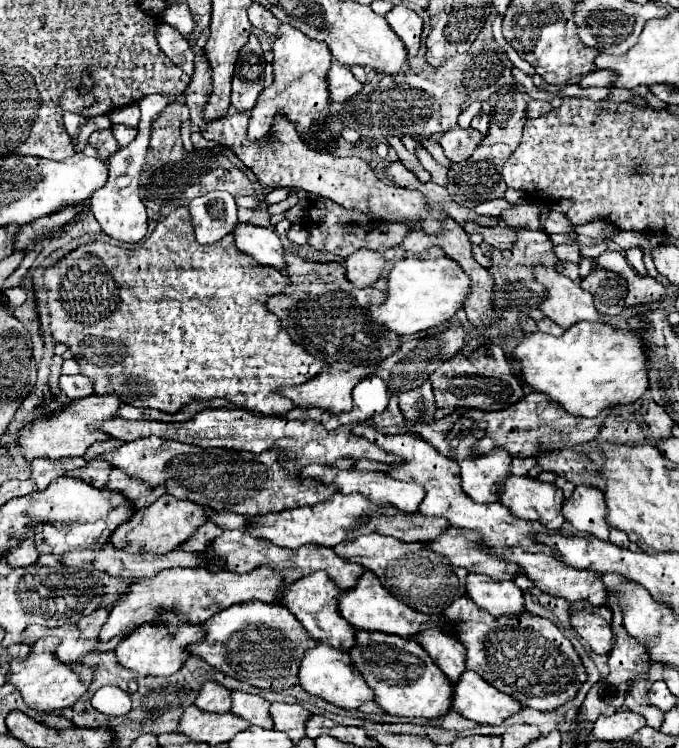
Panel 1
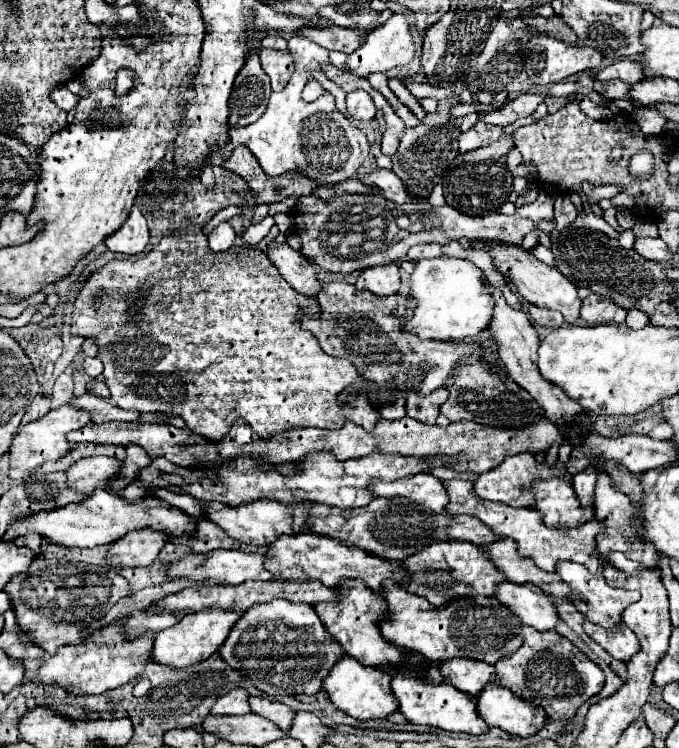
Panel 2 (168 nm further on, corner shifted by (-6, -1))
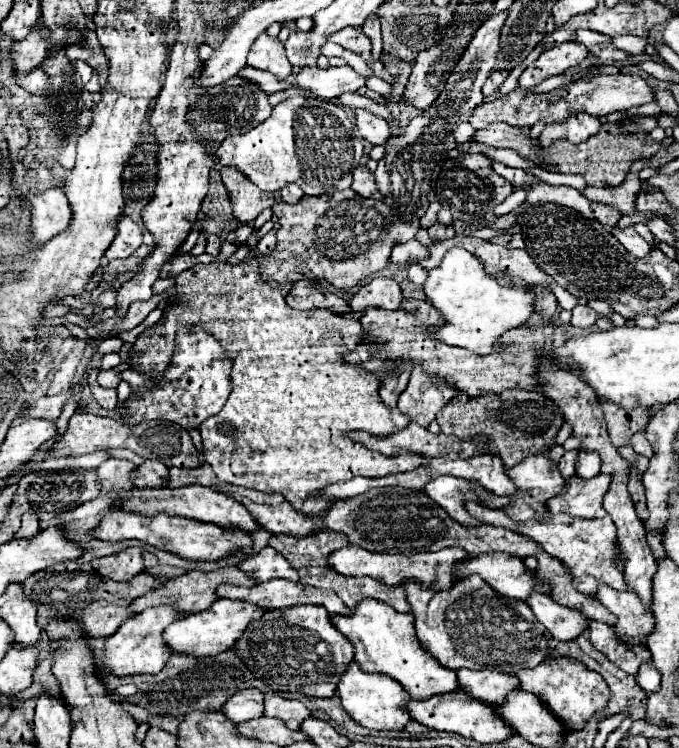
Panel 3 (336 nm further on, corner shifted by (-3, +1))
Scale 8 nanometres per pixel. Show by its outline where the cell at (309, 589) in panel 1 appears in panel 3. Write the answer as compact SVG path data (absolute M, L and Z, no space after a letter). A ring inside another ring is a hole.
M364 599L354 609L352 617L332 617L332 623L354 645L354 659L362 671L384 673L396 679L410 693L412 699L424 701L428 697L444 695L458 689L456 673L434 661L434 657L418 643L412 613L398 613L386 603Z

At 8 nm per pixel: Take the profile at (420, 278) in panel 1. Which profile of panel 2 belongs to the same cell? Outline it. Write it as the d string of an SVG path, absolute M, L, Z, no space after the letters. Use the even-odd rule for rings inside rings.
M455 257L421 259L409 277L409 297L417 301L413 317L405 321L403 329L417 335L419 339L453 341L475 337L479 331L489 327L493 299L481 281L481 269L471 261Z

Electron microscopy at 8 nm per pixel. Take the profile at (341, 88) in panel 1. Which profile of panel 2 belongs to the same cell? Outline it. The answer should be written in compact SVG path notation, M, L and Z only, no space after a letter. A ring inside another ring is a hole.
M353 89L347 93L347 111L353 119L371 121L377 113L371 95L365 89Z

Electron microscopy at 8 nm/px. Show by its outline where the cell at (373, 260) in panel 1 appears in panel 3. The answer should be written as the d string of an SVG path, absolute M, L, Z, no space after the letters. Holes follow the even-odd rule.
M374 277L366 285L360 287L360 291L352 297L350 307L352 311L366 311L368 307L380 307L396 311L402 303L402 291L400 285L394 279L388 277Z

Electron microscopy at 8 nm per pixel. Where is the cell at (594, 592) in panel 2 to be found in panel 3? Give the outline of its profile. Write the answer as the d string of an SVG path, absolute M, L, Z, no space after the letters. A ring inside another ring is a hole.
M600 585L596 597L618 617L618 625L614 627L614 631L620 637L626 637L628 645L646 643L646 637L654 631L656 621L652 611L644 607L644 603L634 591L622 593L622 591L610 589L608 585Z

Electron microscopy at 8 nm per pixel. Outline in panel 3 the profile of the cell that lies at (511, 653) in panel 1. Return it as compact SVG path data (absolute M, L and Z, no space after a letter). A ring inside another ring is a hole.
M548 659L538 669L522 669L516 675L520 679L520 689L534 693L540 701L544 701L556 717L560 717L570 731L580 731L594 713L602 711L610 701L610 689L606 681L586 667L578 665L578 661L570 659Z

